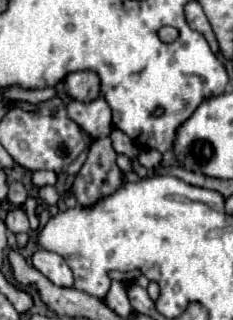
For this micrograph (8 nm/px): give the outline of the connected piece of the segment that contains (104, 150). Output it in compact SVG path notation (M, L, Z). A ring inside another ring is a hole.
M98 138L92 142L90 154L70 186L78 206L90 208L124 184L124 174L116 166L116 156L110 138Z

